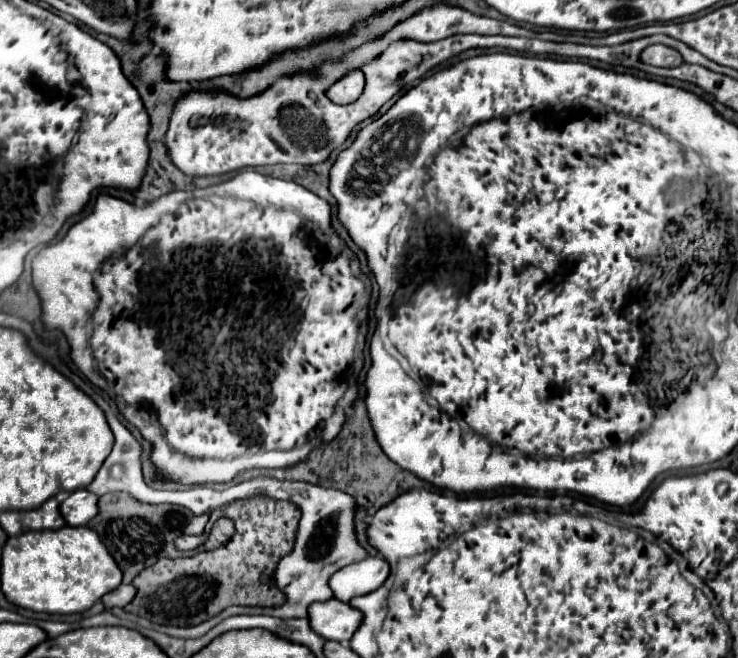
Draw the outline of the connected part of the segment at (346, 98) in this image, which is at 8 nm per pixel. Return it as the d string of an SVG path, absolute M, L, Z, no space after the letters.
M357 69L357 71L349 71L339 81L335 81L327 89L327 97L333 103L345 105L345 103L353 103L361 95L361 91L363 91L363 73Z

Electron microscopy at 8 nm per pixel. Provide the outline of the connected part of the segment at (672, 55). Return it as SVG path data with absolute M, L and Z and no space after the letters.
M649 45L641 53L641 59L643 59L643 63L655 65L655 67L677 67L679 63L683 63L681 53L673 47L665 47L665 45Z

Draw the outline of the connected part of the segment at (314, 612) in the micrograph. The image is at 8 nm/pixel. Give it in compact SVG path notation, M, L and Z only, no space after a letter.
M329 599L323 603L313 603L309 607L309 623L313 631L317 631L317 635L323 635L327 641L349 641L363 623L363 613L349 603Z

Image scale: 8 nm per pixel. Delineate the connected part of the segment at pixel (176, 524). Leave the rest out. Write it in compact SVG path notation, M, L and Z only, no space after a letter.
M107 493L99 497L99 515L89 523L109 549L113 559L123 571L123 583L131 583L137 573L145 567L151 567L161 557L183 557L181 551L175 549L173 539L187 533L201 533L209 511L203 515L193 515L189 509L181 505L147 505L133 499L129 493Z

